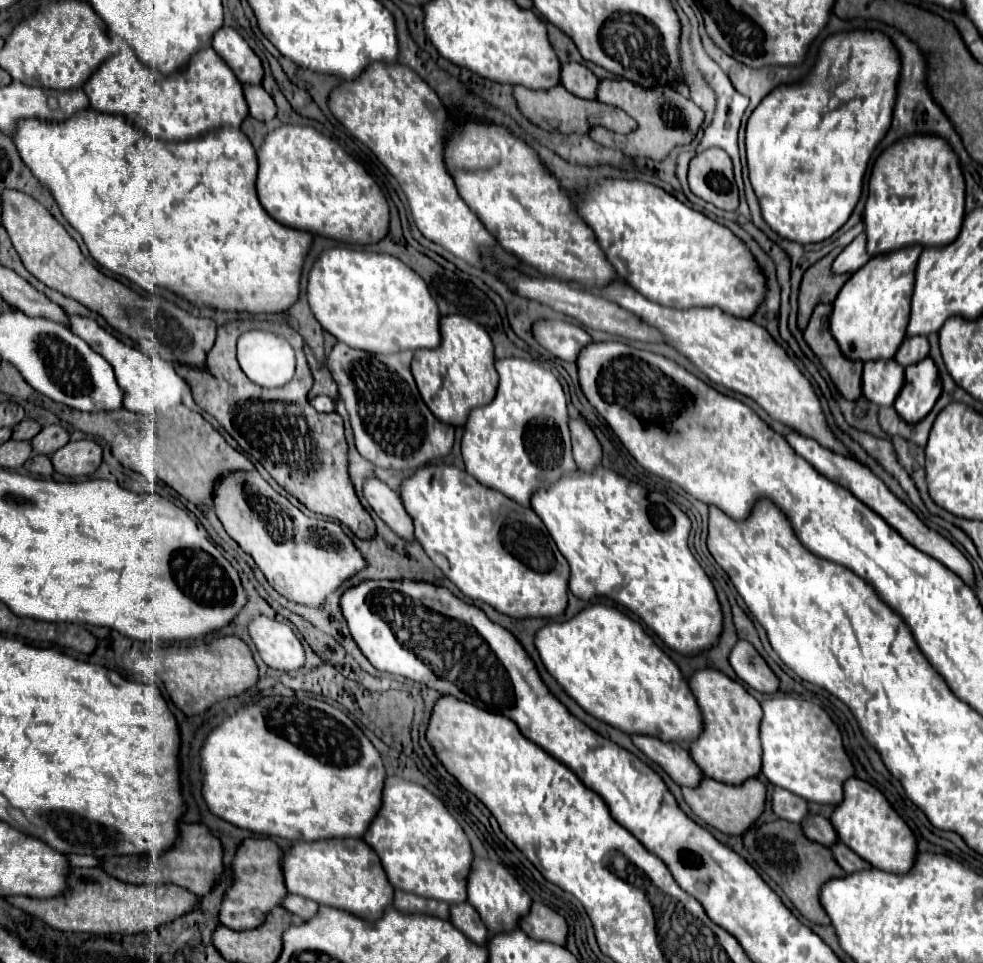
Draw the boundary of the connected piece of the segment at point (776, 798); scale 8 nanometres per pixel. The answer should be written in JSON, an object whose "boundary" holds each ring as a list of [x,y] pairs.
{"boundary":[[[774,788],[772,806],[774,812],[788,822],[802,822],[808,816],[808,802],[784,788]]]}

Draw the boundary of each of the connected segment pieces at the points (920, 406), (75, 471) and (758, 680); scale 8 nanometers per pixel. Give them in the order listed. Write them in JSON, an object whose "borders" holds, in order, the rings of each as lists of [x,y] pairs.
{"borders":[[[[926,356],[922,362],[918,362],[918,366],[906,368],[906,382],[894,402],[894,408],[906,422],[920,422],[936,404],[940,392],[942,382],[938,368],[934,360]]],[[[94,440],[68,442],[52,456],[52,462],[56,472],[64,476],[88,476],[102,464],[102,446],[98,446]]],[[[740,640],[732,654],[730,654],[730,664],[736,672],[736,676],[740,680],[744,680],[750,688],[764,692],[764,694],[774,694],[780,686],[780,680],[776,676],[776,686],[774,686],[774,672],[772,668],[766,664],[766,660],[756,652],[756,648],[746,642]]]]}

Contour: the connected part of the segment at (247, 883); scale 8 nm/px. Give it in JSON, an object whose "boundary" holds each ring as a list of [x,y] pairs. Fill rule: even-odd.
{"boundary":[[[270,838],[244,840],[244,844],[238,848],[234,858],[236,884],[228,892],[220,910],[220,922],[224,926],[232,930],[254,930],[254,926],[262,926],[262,918],[266,918],[266,914],[274,906],[282,906],[282,898],[286,898],[288,894],[288,890],[284,890],[282,858],[284,858],[284,850]]]}

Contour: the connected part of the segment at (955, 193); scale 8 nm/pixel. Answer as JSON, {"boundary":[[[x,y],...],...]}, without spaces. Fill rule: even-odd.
{"boundary":[[[904,136],[888,146],[874,162],[868,192],[864,224],[870,256],[914,244],[946,246],[960,234],[966,194],[964,174],[958,154],[940,136]]]}

